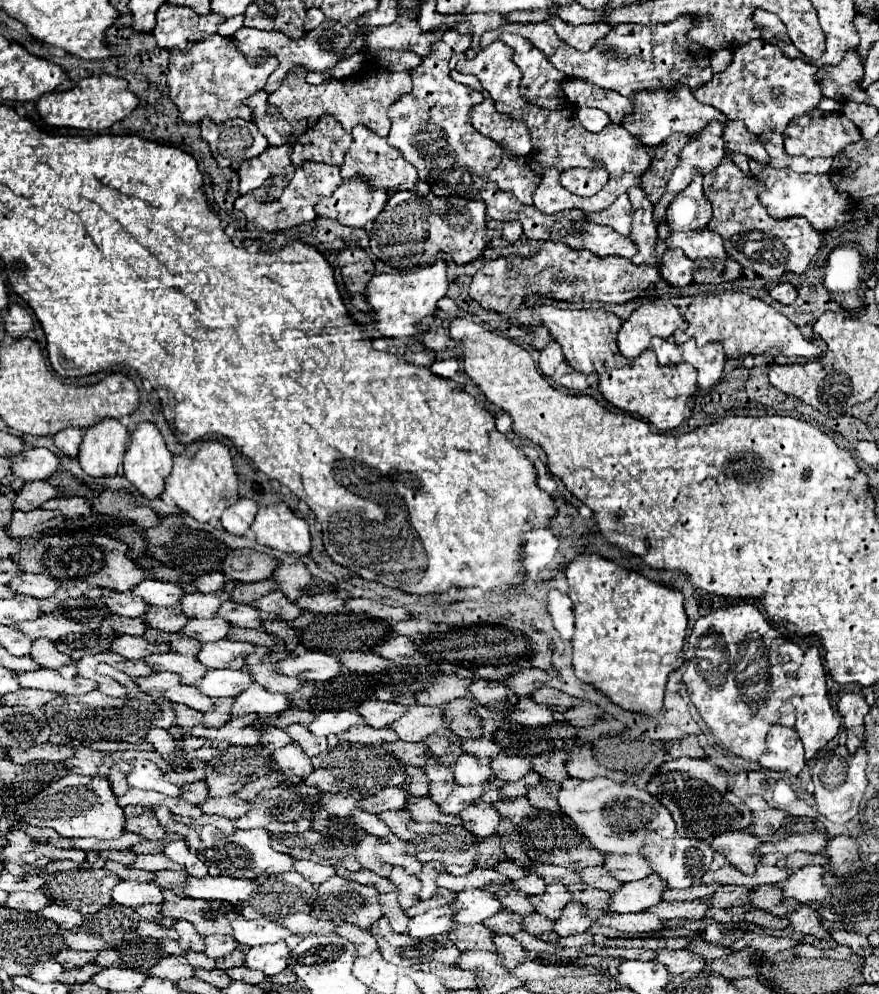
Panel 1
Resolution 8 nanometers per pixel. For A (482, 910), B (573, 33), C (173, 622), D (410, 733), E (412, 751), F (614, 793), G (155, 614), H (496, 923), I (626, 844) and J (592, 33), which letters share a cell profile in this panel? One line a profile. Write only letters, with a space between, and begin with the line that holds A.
A
B J
C G
D
E
F I
H

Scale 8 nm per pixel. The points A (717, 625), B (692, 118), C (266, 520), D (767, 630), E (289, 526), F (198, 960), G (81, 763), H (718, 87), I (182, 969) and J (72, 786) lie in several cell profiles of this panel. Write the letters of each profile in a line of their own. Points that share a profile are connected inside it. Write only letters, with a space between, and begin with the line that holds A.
A D
B
C E
F
G
H
I
J

